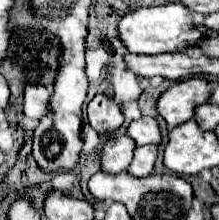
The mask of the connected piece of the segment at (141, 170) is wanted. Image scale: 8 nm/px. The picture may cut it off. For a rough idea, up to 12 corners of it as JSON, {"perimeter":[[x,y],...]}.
{"perimeter":[[157,146],[135,148],[127,172],[137,178],[153,172]]}

